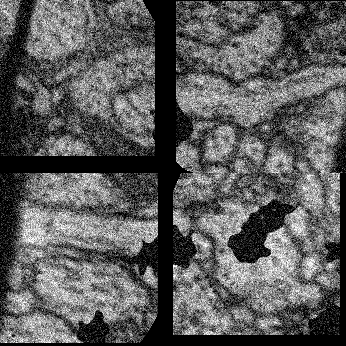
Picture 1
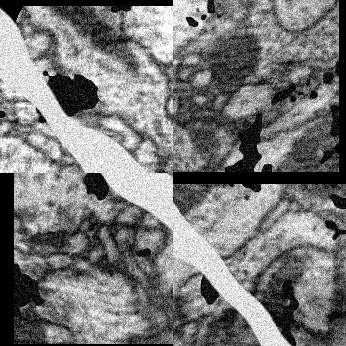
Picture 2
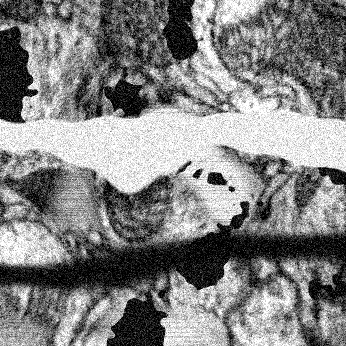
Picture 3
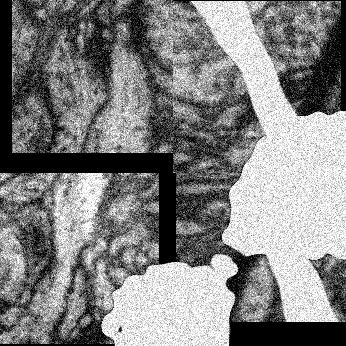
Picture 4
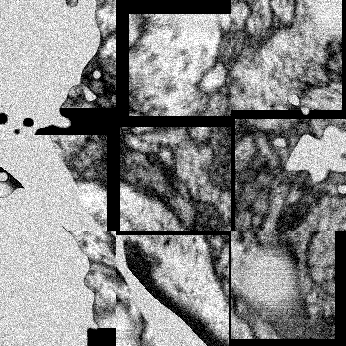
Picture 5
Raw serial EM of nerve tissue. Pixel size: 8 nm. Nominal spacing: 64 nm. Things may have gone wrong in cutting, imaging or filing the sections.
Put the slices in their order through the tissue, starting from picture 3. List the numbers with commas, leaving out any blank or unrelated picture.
3, 2, 4, 5, 1

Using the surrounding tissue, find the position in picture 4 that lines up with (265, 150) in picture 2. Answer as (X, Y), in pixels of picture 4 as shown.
(73, 230)

